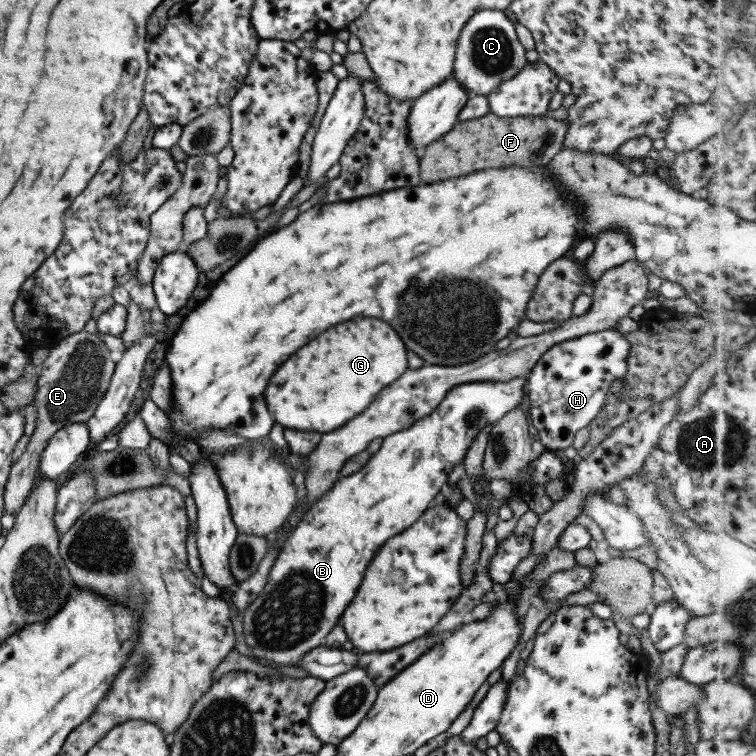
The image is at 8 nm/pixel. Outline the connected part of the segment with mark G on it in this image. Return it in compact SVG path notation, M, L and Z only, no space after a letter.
M353 318L343 324L335 324L315 336L309 344L295 350L271 376L265 388L265 402L267 410L273 414L274 422L295 432L317 432L320 435L337 430L339 426L361 414L363 408L375 398L375 394L399 378L407 370L405 362L405 348L399 336L391 330L389 324L383 320L367 320L367 318Z

